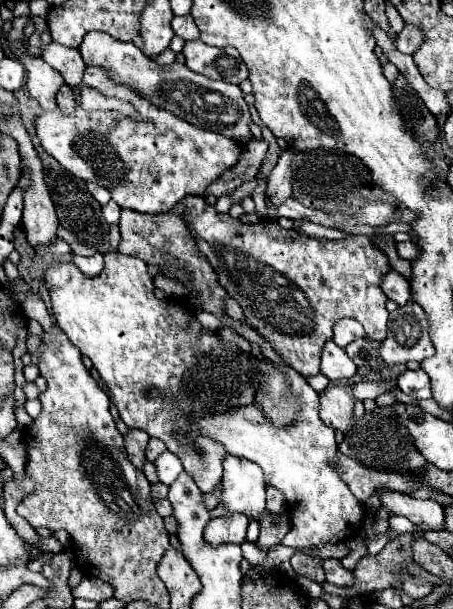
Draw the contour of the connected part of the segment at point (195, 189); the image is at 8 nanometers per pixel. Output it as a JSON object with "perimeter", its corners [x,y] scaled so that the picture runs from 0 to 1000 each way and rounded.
{"perimeter":[[[190,110],[181,140],[199,140],[225,156],[287,166],[305,186],[313,186],[313,199],[287,199],[234,182],[190,186],[172,176],[168,186],[150,192],[124,176],[79,195],[79,218],[97,248],[146,281],[185,297],[212,294],[247,317],[247,327],[265,340],[287,340],[305,350],[371,350],[411,320],[450,320],[459,304],[499,278],[517,274],[534,251],[525,232],[437,212],[331,172],[318,159],[305,159],[305,153],[252,140],[230,113]]]}

